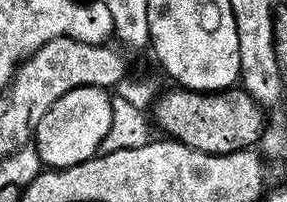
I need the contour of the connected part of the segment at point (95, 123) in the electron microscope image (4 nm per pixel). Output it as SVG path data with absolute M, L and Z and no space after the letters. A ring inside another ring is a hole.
M78 88L58 100L37 121L33 144L48 169L81 166L104 151L114 124L114 99L106 88Z

